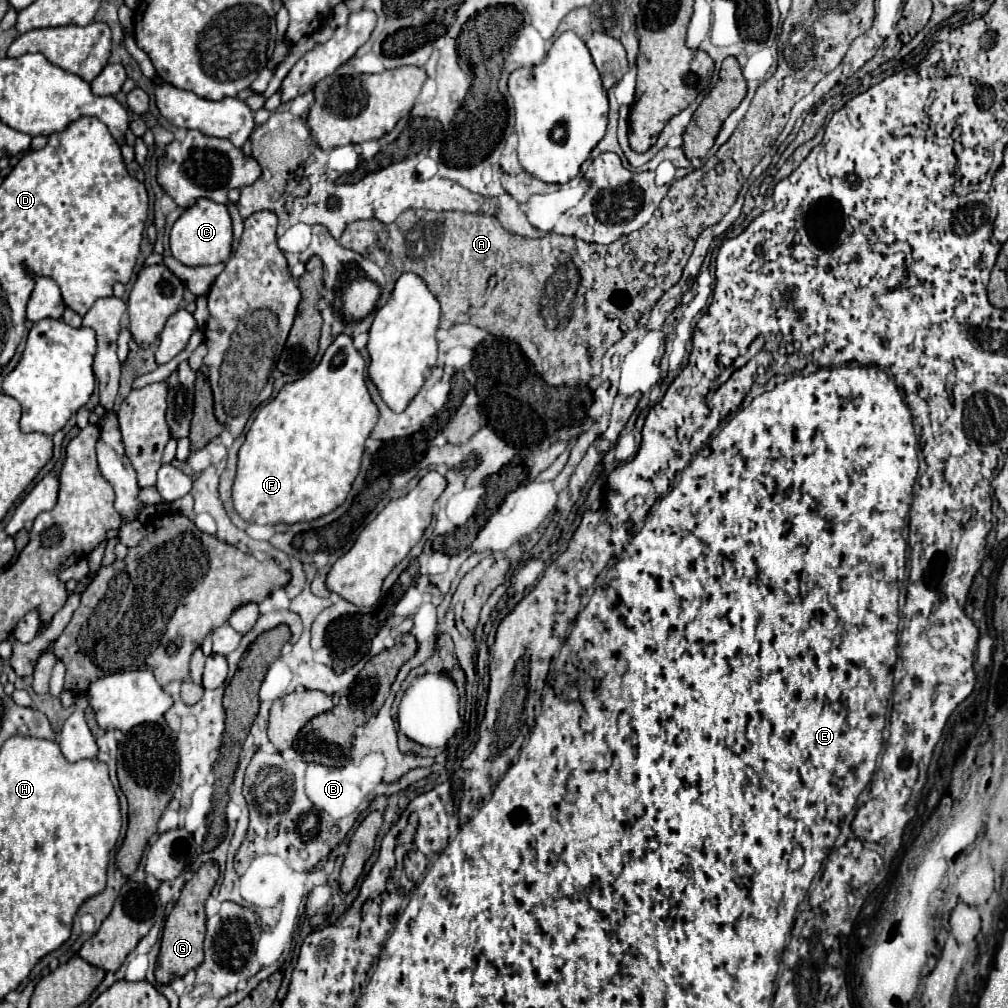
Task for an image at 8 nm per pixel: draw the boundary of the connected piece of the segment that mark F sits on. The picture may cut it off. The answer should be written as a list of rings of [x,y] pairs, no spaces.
[[[341,333],[327,347],[321,363],[315,369],[305,377],[287,383],[275,399],[267,401],[257,411],[255,421],[245,435],[245,443],[239,449],[237,477],[233,485],[233,503],[237,513],[249,523],[291,525],[299,521],[313,521],[335,511],[345,501],[351,483],[359,473],[365,441],[371,435],[377,419],[379,409],[371,401],[365,385],[365,361],[355,349],[353,339]]]

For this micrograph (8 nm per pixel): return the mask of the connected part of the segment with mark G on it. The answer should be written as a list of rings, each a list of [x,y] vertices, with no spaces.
[[[207,861],[199,867],[199,871],[185,883],[179,901],[175,903],[173,911],[167,915],[161,949],[155,965],[155,979],[157,983],[169,983],[175,977],[183,977],[187,971],[197,969],[203,961],[203,939],[205,939],[205,911],[203,903],[209,897],[215,881],[219,877],[219,867],[213,861]]]

